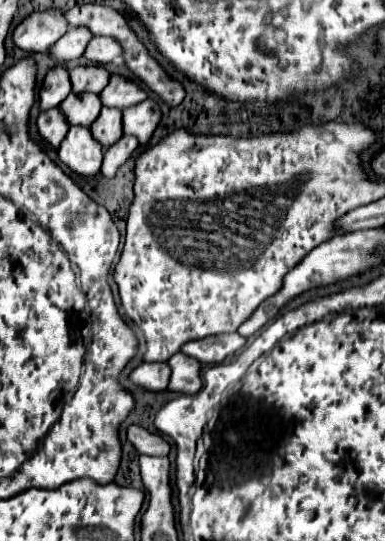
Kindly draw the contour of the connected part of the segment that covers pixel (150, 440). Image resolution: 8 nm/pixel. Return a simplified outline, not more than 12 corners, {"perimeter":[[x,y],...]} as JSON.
{"perimeter":[[139,425],[127,427],[127,439],[141,455],[163,457],[169,443]]}

